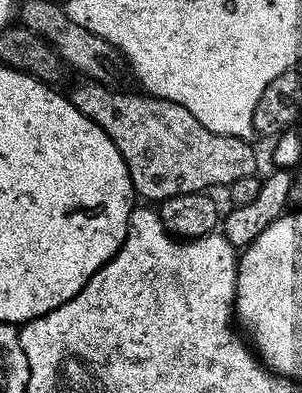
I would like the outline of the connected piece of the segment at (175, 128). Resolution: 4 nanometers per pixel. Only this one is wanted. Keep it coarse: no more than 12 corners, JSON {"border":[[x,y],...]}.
{"border":[[86,80],[74,107],[145,203],[256,178],[250,142],[187,107]]}

